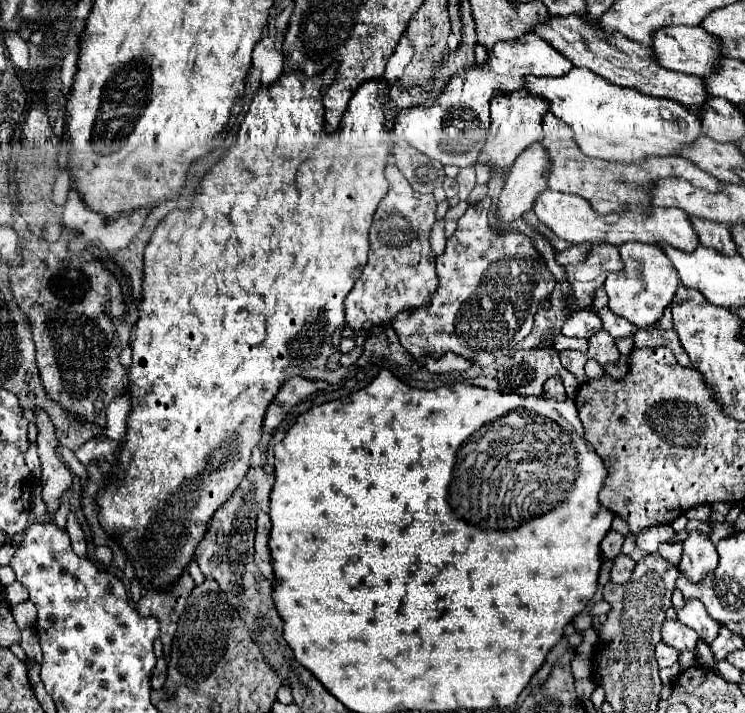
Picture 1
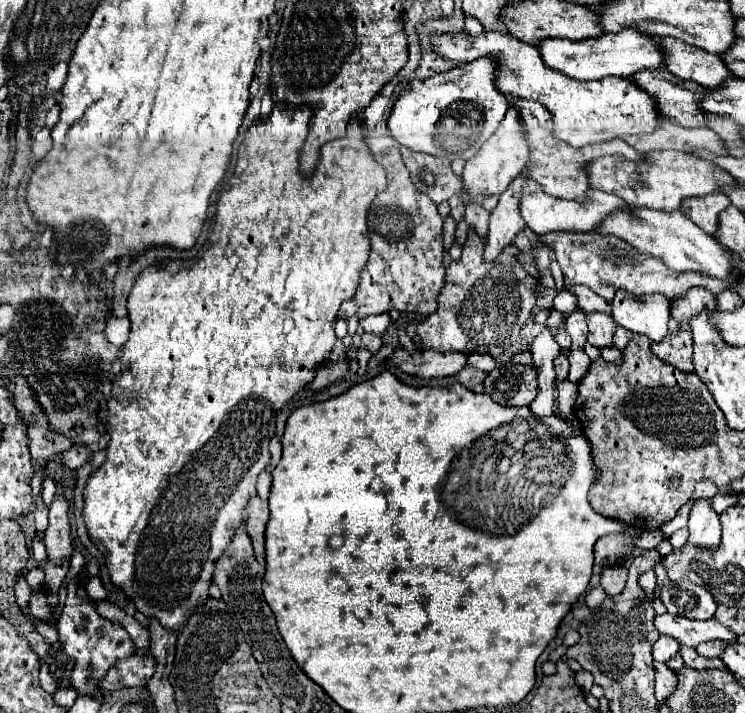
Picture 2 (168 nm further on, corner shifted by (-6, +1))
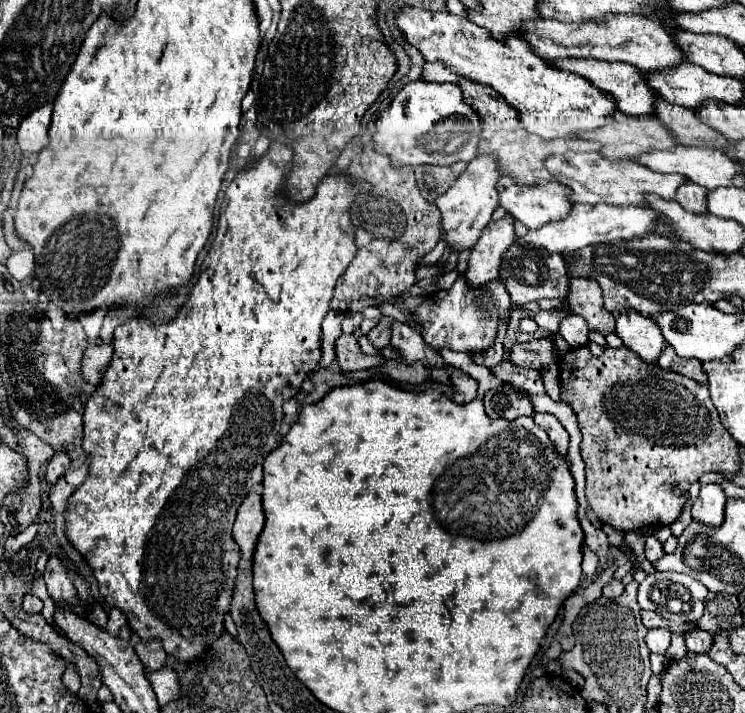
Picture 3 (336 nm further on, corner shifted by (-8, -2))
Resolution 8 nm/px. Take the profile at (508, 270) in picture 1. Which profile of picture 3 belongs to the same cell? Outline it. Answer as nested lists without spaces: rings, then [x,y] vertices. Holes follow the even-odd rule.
[[[459,277],[449,291],[429,295],[417,307],[417,323],[421,325],[421,335],[433,349],[453,349],[453,351],[483,351],[495,343],[497,317],[509,313],[511,299],[507,289],[499,279],[491,281],[487,287],[469,289],[467,281]]]

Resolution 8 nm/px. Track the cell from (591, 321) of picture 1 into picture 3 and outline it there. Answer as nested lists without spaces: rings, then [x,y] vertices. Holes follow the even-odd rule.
[[[569,313],[569,315],[559,323],[559,333],[561,333],[561,337],[569,343],[569,347],[581,347],[581,345],[587,343],[589,327],[587,327],[587,321],[583,321],[582,317]]]

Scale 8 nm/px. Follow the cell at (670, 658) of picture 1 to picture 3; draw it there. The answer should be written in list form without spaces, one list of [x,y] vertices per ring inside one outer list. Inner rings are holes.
[[[649,629],[645,643],[647,643],[649,651],[665,653],[669,647],[669,637],[671,637],[671,631],[667,631],[667,629]]]

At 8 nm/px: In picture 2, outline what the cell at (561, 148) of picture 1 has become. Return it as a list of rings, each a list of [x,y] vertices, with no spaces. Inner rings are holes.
[[[507,96],[507,100],[519,108],[523,124],[527,128],[529,148],[531,148],[531,158],[529,158],[527,170],[529,170],[531,178],[535,182],[539,182],[543,186],[543,190],[551,196],[569,198],[569,200],[591,200],[587,194],[587,190],[591,188],[589,186],[589,172],[587,172],[589,160],[609,156],[609,154],[619,154],[631,162],[645,162],[645,156],[641,152],[637,152],[635,148],[631,148],[623,140],[609,140],[605,144],[591,144],[589,148],[573,148],[573,146],[565,144],[563,140],[557,140],[553,136],[553,116],[547,108],[543,108],[537,102],[531,102],[531,100],[517,100],[515,96]]]

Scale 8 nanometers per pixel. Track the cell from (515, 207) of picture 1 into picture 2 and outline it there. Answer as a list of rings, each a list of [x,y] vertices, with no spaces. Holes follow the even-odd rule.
[[[521,172],[509,188],[499,196],[497,208],[491,212],[491,224],[489,224],[489,236],[487,236],[487,246],[485,246],[485,260],[497,258],[497,254],[513,242],[519,230],[525,228],[525,220],[521,218],[519,212],[519,200],[521,200],[521,190],[523,184],[529,180],[529,172]]]

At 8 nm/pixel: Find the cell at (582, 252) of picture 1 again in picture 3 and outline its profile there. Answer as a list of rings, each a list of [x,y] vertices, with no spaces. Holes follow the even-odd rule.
[[[540,310],[537,313],[528,313],[528,317],[531,317],[541,329],[547,329],[551,333],[551,331],[559,329],[559,323],[563,317],[567,317],[567,313],[571,313],[571,311]]]

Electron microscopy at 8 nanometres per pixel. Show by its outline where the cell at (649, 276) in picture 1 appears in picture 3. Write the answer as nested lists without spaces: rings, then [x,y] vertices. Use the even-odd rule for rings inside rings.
[[[625,311],[617,319],[615,333],[623,345],[635,351],[645,363],[657,363],[663,349],[663,335],[659,335],[659,327],[655,327],[651,319],[643,319],[643,315]]]

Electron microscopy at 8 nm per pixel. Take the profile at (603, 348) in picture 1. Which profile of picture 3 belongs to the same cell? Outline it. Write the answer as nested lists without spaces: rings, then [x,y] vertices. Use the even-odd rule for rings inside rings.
[[[569,277],[569,293],[567,293],[565,301],[569,303],[569,307],[575,315],[581,315],[589,323],[589,329],[595,329],[603,335],[615,331],[615,317],[603,307],[601,287],[595,279],[591,279],[591,277]]]

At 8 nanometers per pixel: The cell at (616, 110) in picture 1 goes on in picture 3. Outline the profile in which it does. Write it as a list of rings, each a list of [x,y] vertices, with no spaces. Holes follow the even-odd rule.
[[[403,5],[395,21],[403,37],[417,47],[427,61],[443,59],[443,63],[455,67],[459,75],[493,87],[507,105],[519,113],[523,127],[543,139],[575,137],[579,131],[593,131],[607,123],[607,115],[615,113],[615,103],[609,95],[595,91],[595,87],[579,79],[579,75],[555,71],[545,59],[531,53],[531,47],[519,37],[511,35],[497,41],[491,39],[489,31],[483,31],[483,27],[475,27],[475,23],[451,15],[449,11],[433,13],[411,5]]]

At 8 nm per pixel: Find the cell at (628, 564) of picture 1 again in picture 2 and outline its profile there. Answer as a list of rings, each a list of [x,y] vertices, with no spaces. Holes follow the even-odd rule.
[[[611,566],[601,574],[601,586],[607,594],[619,594],[623,592],[627,584],[627,574],[629,570],[625,566]]]

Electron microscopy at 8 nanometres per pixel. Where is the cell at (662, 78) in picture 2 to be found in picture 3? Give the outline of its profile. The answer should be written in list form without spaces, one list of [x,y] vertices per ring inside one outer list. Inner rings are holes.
[[[555,59],[549,61],[551,67],[575,73],[583,79],[587,79],[593,87],[605,91],[615,99],[615,105],[625,115],[651,115],[651,103],[655,99],[655,93],[647,87],[643,73],[637,67],[631,67],[629,63],[605,63],[595,59]]]

